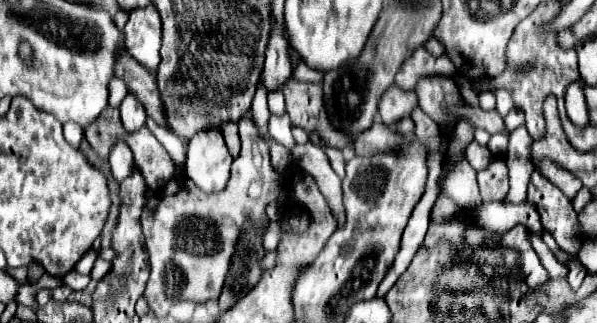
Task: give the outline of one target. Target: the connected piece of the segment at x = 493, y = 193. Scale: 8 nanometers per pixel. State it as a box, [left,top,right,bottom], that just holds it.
[477,156,509,200]

